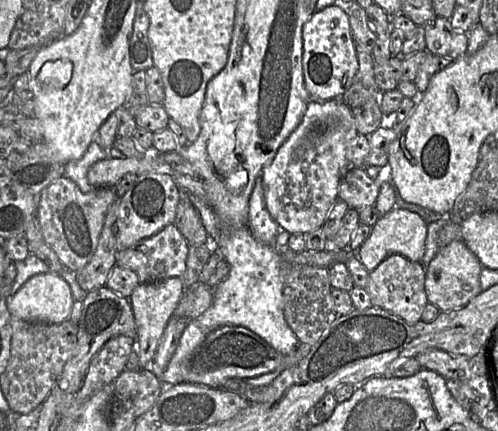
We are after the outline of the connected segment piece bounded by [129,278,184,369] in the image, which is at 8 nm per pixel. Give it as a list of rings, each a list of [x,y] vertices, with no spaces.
[[[168,278],[150,283],[140,283],[129,296],[137,330],[135,345],[139,351],[139,369],[149,366],[152,362],[165,327],[174,315],[183,293],[184,284],[181,279]]]

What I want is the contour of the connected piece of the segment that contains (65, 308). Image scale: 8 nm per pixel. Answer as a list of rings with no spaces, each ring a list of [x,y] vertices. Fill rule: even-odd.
[[[52,272],[31,277],[14,296],[6,300],[11,315],[47,324],[67,321],[75,302],[68,283]]]

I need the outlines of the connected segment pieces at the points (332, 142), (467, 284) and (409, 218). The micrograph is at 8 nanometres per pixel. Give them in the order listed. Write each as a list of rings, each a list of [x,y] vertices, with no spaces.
[[[332,99],[328,101],[311,100],[307,106],[305,114],[297,126],[297,128],[291,133],[288,139],[280,147],[277,155],[275,156],[272,163],[267,166],[262,173],[263,189],[264,189],[264,199],[268,212],[272,218],[277,222],[280,228],[289,234],[302,233],[307,234],[314,230],[321,228],[333,207],[334,203],[338,199],[338,189],[339,185],[347,173],[348,170],[355,168],[349,164],[347,159],[347,151],[351,144],[351,141],[358,135],[356,121],[352,112],[352,109],[340,99]]]
[[[462,240],[452,241],[439,249],[435,257],[426,266],[425,291],[428,302],[442,312],[451,312],[466,306],[482,292],[480,284],[482,268],[479,259]]]
[[[395,207],[378,219],[355,256],[369,273],[392,254],[399,254],[413,262],[421,262],[425,253],[427,231],[428,224],[420,215]]]

